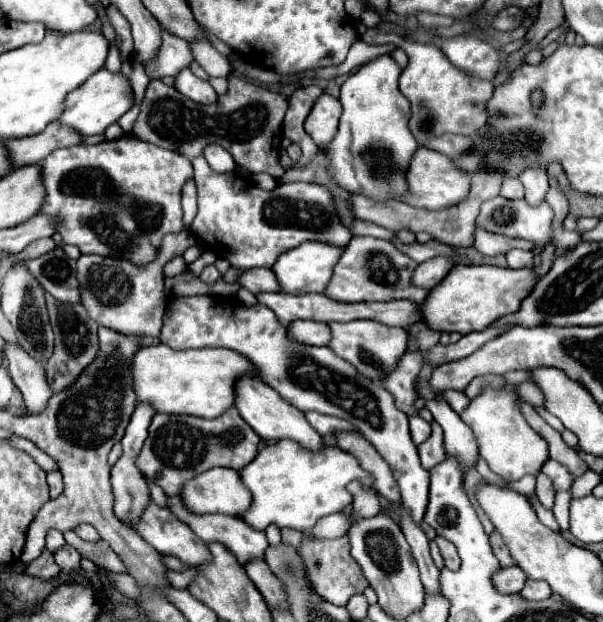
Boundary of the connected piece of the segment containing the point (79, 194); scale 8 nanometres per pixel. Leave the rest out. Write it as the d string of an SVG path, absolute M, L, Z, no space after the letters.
M123 135L115 141L103 141L97 145L57 149L41 161L41 179L47 195L39 213L57 219L57 233L63 237L63 243L77 245L81 253L119 257L137 267L147 267L155 261L161 239L169 233L183 231L181 189L189 177L193 177L189 159L163 151L153 143L135 139L133 135Z

